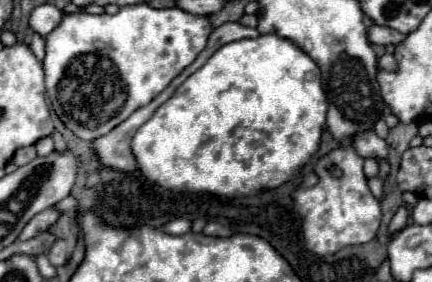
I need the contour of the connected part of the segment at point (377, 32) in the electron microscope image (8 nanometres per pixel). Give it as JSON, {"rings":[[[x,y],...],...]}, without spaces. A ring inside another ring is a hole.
{"rings":[[[372,25],[368,31],[368,37],[374,45],[398,45],[406,39],[406,35],[390,29],[390,27],[380,27],[380,25]]]}

